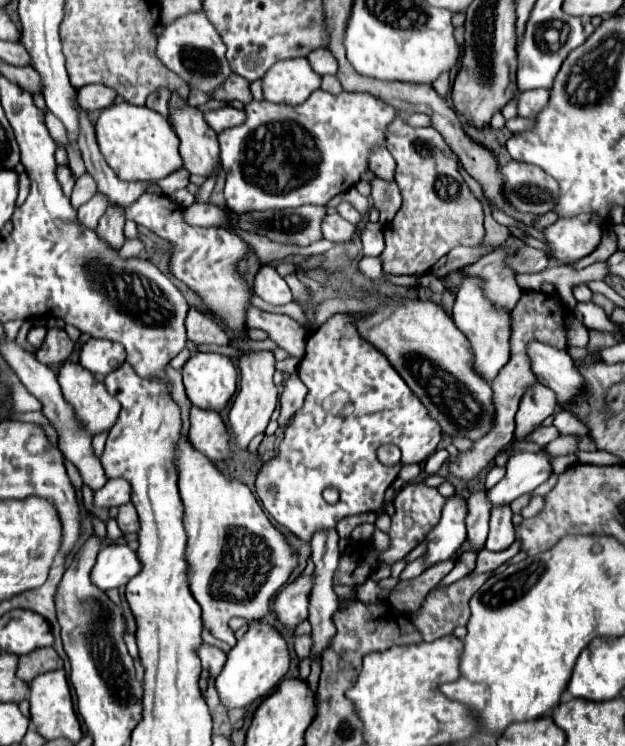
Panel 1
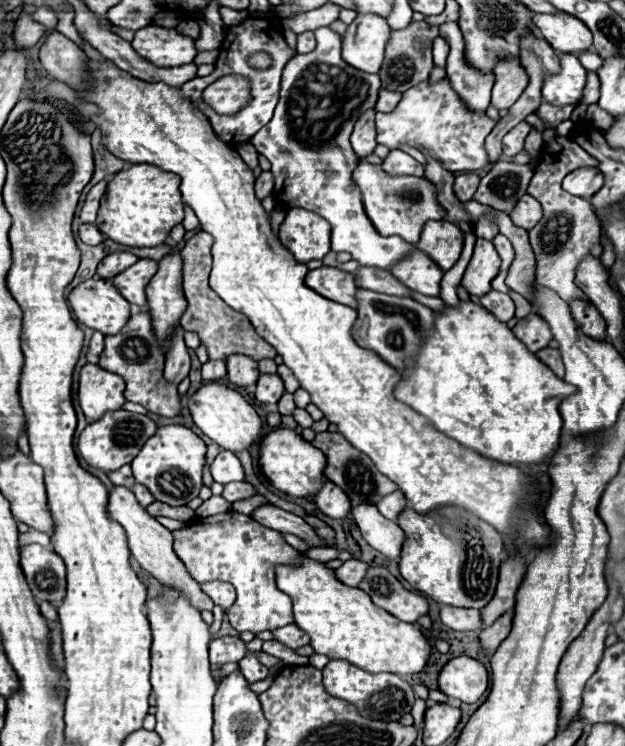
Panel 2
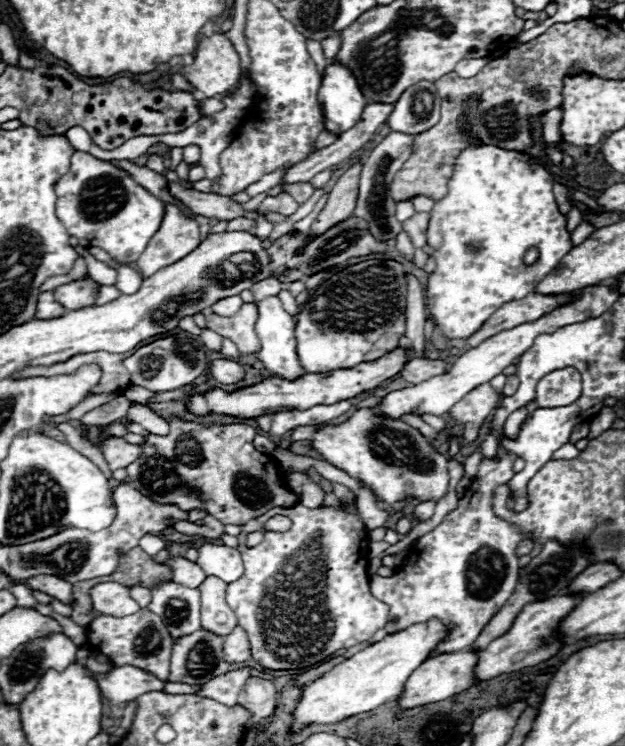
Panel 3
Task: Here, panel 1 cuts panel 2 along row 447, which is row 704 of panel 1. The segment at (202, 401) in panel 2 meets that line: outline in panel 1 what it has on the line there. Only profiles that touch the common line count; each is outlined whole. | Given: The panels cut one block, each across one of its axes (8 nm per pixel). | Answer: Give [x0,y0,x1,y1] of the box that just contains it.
[214,624,290,710]

